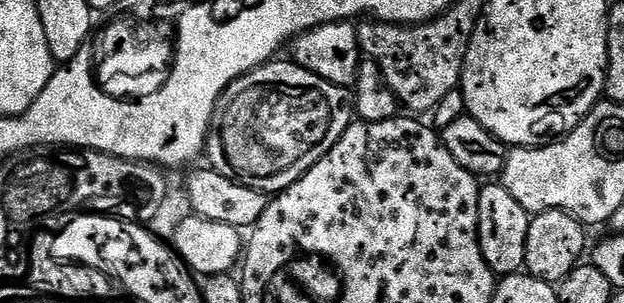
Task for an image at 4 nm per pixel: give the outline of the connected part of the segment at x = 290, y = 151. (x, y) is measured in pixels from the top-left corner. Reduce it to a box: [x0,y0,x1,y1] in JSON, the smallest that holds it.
[205,61,353,193]

